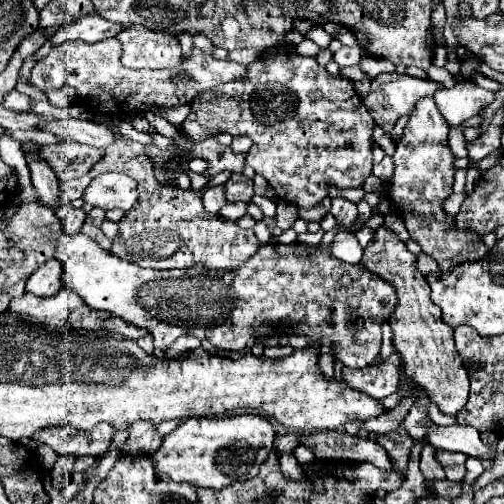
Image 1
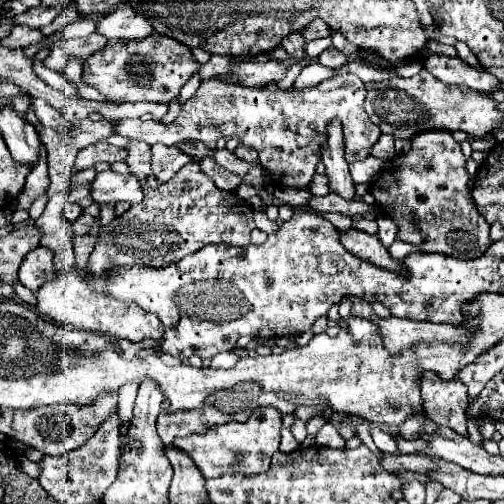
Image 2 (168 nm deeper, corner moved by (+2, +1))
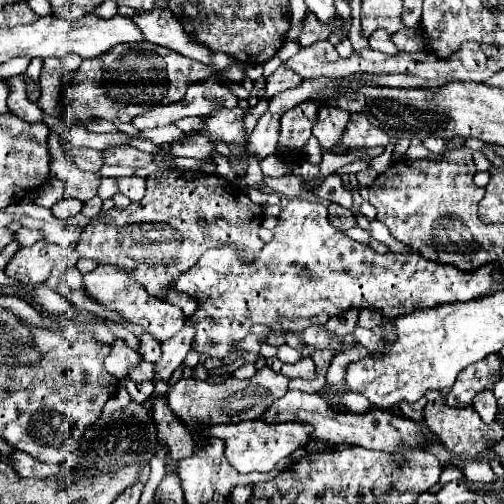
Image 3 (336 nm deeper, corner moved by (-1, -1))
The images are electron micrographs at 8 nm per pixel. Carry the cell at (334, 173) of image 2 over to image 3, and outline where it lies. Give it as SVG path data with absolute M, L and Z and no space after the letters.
M325 102L321 104L317 112L317 124L313 126L313 136L319 140L321 148L331 150L337 144L337 138L341 138L341 132L345 130L345 122L349 122L347 110L329 108Z

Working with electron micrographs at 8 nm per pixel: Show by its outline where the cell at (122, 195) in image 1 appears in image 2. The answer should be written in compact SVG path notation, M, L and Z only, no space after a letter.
M114 170L98 172L92 182L92 198L96 204L118 204L142 202L142 186L132 174L118 174Z

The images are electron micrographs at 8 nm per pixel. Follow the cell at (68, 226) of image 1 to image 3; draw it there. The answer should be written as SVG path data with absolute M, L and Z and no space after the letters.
M69 196L61 198L59 202L55 202L55 204L51 206L53 214L55 214L57 218L63 218L63 220L67 220L67 218L71 218L71 216L79 214L79 212L81 212L81 208L83 208L83 202L81 202L81 200L77 200L77 198L69 198Z

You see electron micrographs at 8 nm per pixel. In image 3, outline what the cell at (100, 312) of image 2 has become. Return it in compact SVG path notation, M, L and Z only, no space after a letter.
M109 264L107 266L97 266L93 272L85 274L83 280L85 280L87 294L93 300L107 306L107 310L119 312L127 322L143 326L149 334L153 334L161 342L175 336L185 324L185 314L183 314L181 308L177 308L173 304L167 304L167 302L163 302L155 296L149 296L147 290L139 282L131 282L127 272L119 266L109 266Z

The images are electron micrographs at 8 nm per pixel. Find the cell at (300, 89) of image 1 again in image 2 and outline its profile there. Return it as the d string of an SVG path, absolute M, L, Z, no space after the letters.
M340 72L330 80L324 80L312 88L286 88L282 90L278 82L270 82L258 88L242 88L242 86L230 86L222 84L220 80L208 80L202 82L196 94L184 102L184 108L170 126L158 122L158 120L118 120L114 124L114 134L130 138L130 140L142 140L146 144L176 144L176 142L204 142L206 146L212 146L220 136L238 136L242 144L250 144L258 152L258 164L266 170L272 182L276 182L280 188L296 188L296 190L310 190L310 182L316 174L316 164L322 160L322 150L328 140L328 124L338 118L342 122L344 130L344 158L348 164L356 160L364 160L370 156L370 150L378 136L382 134L376 124L372 124L370 116L364 110L364 98L366 88L360 82L358 76L350 72Z

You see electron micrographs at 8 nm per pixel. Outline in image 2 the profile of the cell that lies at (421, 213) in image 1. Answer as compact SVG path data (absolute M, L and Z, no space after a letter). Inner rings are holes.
M424 130L412 136L412 148L382 168L372 194L382 212L398 226L398 240L454 258L478 258L492 244L488 224L478 216L468 190L466 158L450 130ZM416 172L416 174L412 174ZM406 174L406 176L404 176ZM404 178L404 180L402 180ZM414 182L414 184L412 184ZM424 182L424 184L422 184Z

